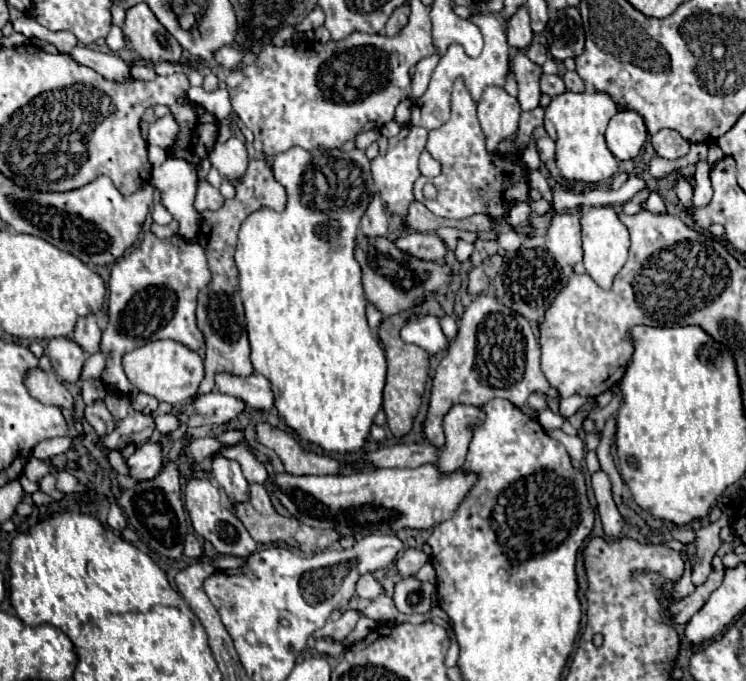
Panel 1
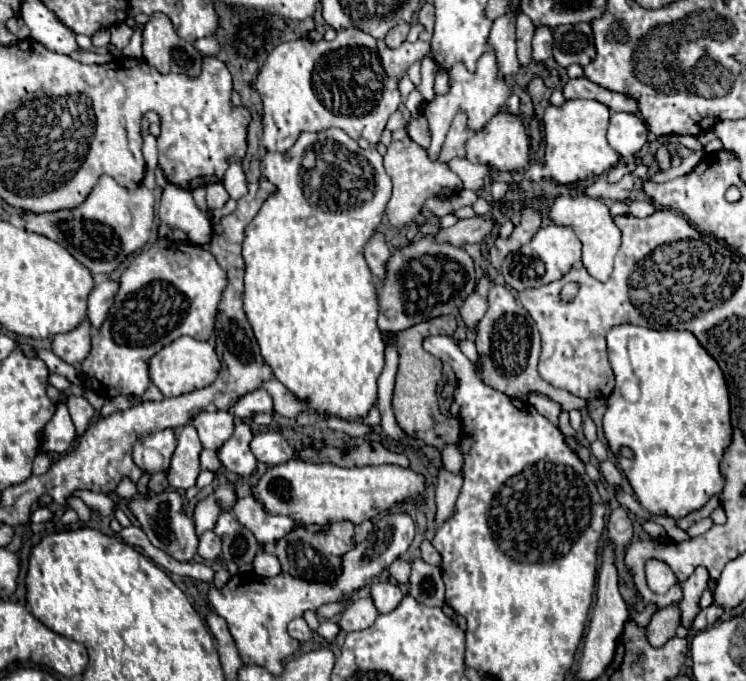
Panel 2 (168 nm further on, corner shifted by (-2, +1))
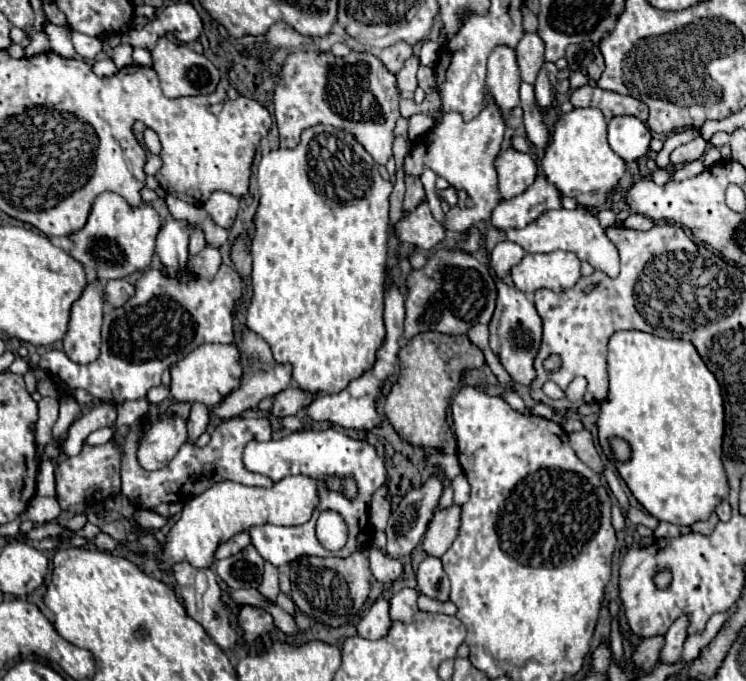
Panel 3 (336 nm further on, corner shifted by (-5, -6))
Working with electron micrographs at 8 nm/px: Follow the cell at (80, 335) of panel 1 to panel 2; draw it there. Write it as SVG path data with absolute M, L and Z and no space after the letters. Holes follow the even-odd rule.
M102 282L98 284L90 296L88 296L88 320L92 324L94 330L100 330L104 320L106 320L106 314L116 298L116 292L118 292L118 284L116 282Z

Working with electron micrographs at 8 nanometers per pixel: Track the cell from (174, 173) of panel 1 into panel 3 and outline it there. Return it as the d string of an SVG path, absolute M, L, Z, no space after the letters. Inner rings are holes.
M167 221L157 235L157 255L169 277L177 277L187 269L189 227L185 221Z

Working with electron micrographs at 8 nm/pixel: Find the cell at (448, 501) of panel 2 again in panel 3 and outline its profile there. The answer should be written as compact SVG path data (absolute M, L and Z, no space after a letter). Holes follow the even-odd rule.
M457 505L435 513L423 537L423 549L427 555L441 557L451 547L459 531L459 519L461 519L461 509Z

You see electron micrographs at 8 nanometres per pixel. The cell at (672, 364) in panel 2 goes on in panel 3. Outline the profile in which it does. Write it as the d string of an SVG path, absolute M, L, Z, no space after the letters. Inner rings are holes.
M617 331L611 335L609 339L609 353L607 353L607 373L609 373L609 393L605 397L605 401L599 405L599 417L597 417L597 427L599 427L599 443L603 453L607 455L607 459L617 467L619 475L623 477L623 481L627 483L627 487L631 489L633 497L659 521L669 521L669 523L677 523L677 525L693 525L695 521L701 519L709 519L709 515L715 511L717 503L721 499L727 497L729 493L729 485L727 485L727 475L721 463L721 439L723 439L723 429L725 429L725 421L723 421L723 397L721 397L721 389L717 387L717 379L713 377L713 373L705 367L705 363L701 361L697 349L683 339L663 339L663 337L655 337L643 331ZM611 437L623 437L629 445L631 445L631 459L626 462L619 462L609 447L609 439Z

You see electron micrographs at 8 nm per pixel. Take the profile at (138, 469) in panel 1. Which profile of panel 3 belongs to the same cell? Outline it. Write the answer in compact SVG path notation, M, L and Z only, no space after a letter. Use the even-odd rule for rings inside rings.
M169 415L161 421L153 421L139 445L139 463L145 469L157 469L171 461L185 441L187 421L183 417Z

